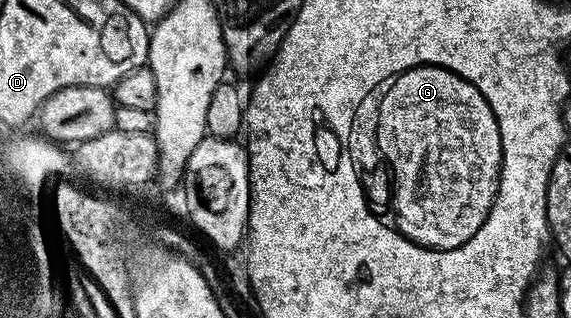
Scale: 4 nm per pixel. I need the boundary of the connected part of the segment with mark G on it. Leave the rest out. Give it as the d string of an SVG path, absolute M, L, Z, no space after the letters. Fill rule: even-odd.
M445 63L434 65L430 71L414 71L406 77L402 77L396 87L390 91L382 105L382 129L380 129L380 145L388 159L392 161L396 169L396 179L398 179L398 215L400 215L400 225L406 233L412 235L411 242L423 247L423 252L431 254L434 252L446 252L456 254L461 245L466 245L470 241L475 241L480 235L480 227L488 223L490 216L496 208L496 195L502 186L502 177L505 174L504 160L504 135L500 133L500 122L498 112L489 97L479 88L477 83L471 78L465 78L460 71L455 71L452 67L447 67Z

